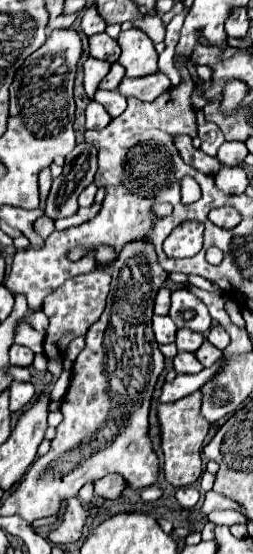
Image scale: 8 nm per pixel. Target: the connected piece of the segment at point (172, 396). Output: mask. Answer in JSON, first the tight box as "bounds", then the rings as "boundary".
{"bounds":[161,365,219,403],"boundary":[[[213,365],[209,369],[203,369],[199,371],[197,375],[177,375],[171,383],[165,383],[163,385],[163,391],[161,391],[161,401],[167,403],[167,401],[177,401],[193,391],[199,391],[201,383],[205,383],[205,379],[209,379],[213,375],[213,371],[217,371],[219,365]]]}

